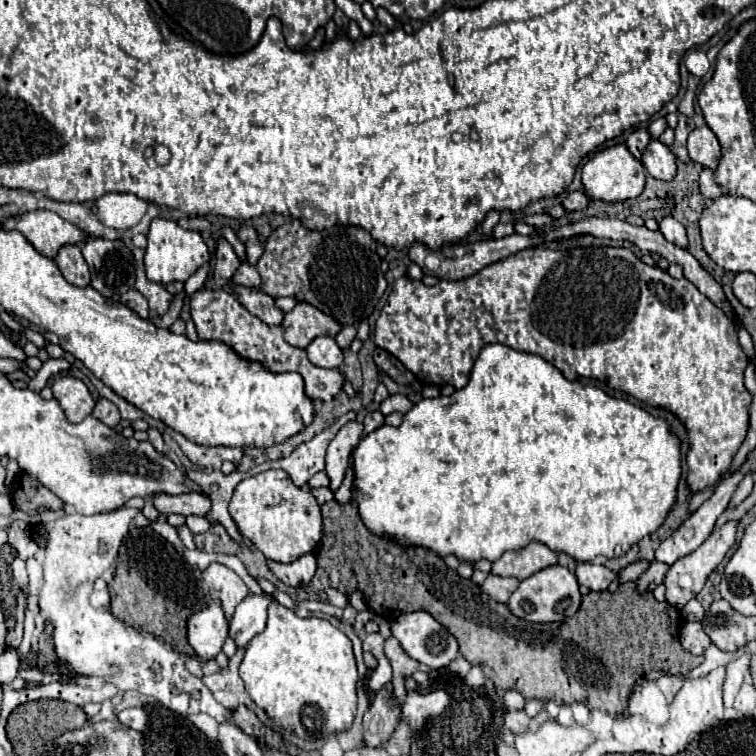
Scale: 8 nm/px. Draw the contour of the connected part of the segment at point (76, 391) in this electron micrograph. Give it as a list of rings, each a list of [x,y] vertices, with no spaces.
[[[62,376],[54,380],[54,398],[64,410],[68,422],[78,424],[86,416],[90,416],[94,408],[94,400],[86,388],[86,384],[74,376]]]

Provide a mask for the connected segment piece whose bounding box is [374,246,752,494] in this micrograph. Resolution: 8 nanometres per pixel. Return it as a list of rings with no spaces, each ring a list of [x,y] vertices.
[[[578,246],[572,250],[564,250],[564,248],[528,248],[526,252],[518,252],[518,256],[510,256],[510,260],[500,260],[498,264],[490,264],[484,270],[480,270],[474,276],[462,278],[462,280],[440,280],[436,286],[426,286],[420,280],[412,280],[410,276],[402,276],[394,282],[392,294],[388,296],[380,318],[376,322],[376,330],[374,330],[374,342],[378,348],[390,352],[392,356],[396,356],[416,378],[420,384],[436,384],[436,386],[444,386],[450,384],[456,390],[464,388],[468,384],[470,378],[470,368],[474,364],[474,360],[478,358],[480,350],[486,344],[492,342],[500,342],[506,344],[514,350],[522,350],[522,352],[532,352],[542,356],[546,362],[550,362],[552,366],[556,366],[562,376],[566,380],[576,380],[576,378],[596,378],[596,380],[604,380],[608,382],[612,388],[618,388],[626,394],[632,394],[634,398],[648,402],[650,406],[662,406],[672,410],[688,428],[688,436],[690,436],[690,452],[686,456],[688,462],[688,484],[692,494],[704,490],[706,486],[716,484],[728,470],[736,450],[740,448],[740,444],[744,442],[746,430],[748,430],[748,408],[750,408],[750,392],[744,386],[744,368],[746,368],[746,354],[742,352],[742,348],[738,346],[738,338],[736,338],[736,330],[732,326],[732,322],[728,320],[728,316],[722,312],[718,312],[718,306],[708,300],[690,280],[686,278],[672,278],[668,272],[660,270],[658,266],[648,266],[642,260],[638,260],[634,256],[632,250],[628,248],[612,248],[612,246]]]

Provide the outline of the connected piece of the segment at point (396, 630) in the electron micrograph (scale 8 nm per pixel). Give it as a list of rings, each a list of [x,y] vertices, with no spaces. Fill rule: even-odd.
[[[428,612],[402,614],[392,622],[392,634],[410,658],[428,668],[446,668],[458,656],[456,638]]]

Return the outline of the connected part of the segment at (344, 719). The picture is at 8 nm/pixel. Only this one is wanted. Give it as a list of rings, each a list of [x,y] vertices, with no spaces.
[[[272,602],[270,608],[268,608],[268,624],[266,624],[266,630],[258,636],[254,636],[250,640],[250,644],[246,646],[246,654],[244,654],[244,660],[240,664],[240,678],[244,680],[246,684],[246,692],[250,694],[252,702],[258,706],[258,708],[264,708],[266,714],[282,728],[286,730],[292,730],[298,738],[302,740],[324,740],[328,738],[330,734],[334,732],[340,732],[340,730],[346,730],[352,726],[352,720],[356,716],[356,680],[358,680],[358,672],[356,672],[356,662],[354,662],[354,654],[352,654],[352,642],[350,638],[340,632],[334,624],[330,624],[328,620],[322,620],[322,618],[298,618],[292,610],[288,610],[286,606],[278,604],[278,602]]]

